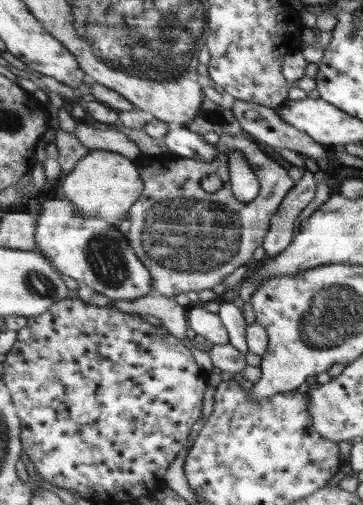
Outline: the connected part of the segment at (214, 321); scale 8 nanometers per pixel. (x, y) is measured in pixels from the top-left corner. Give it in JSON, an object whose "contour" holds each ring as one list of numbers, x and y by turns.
{"contour":[[201,304,192,305,189,311,188,327,196,334,204,336,214,345,231,343,231,337,217,313,206,311]]}

